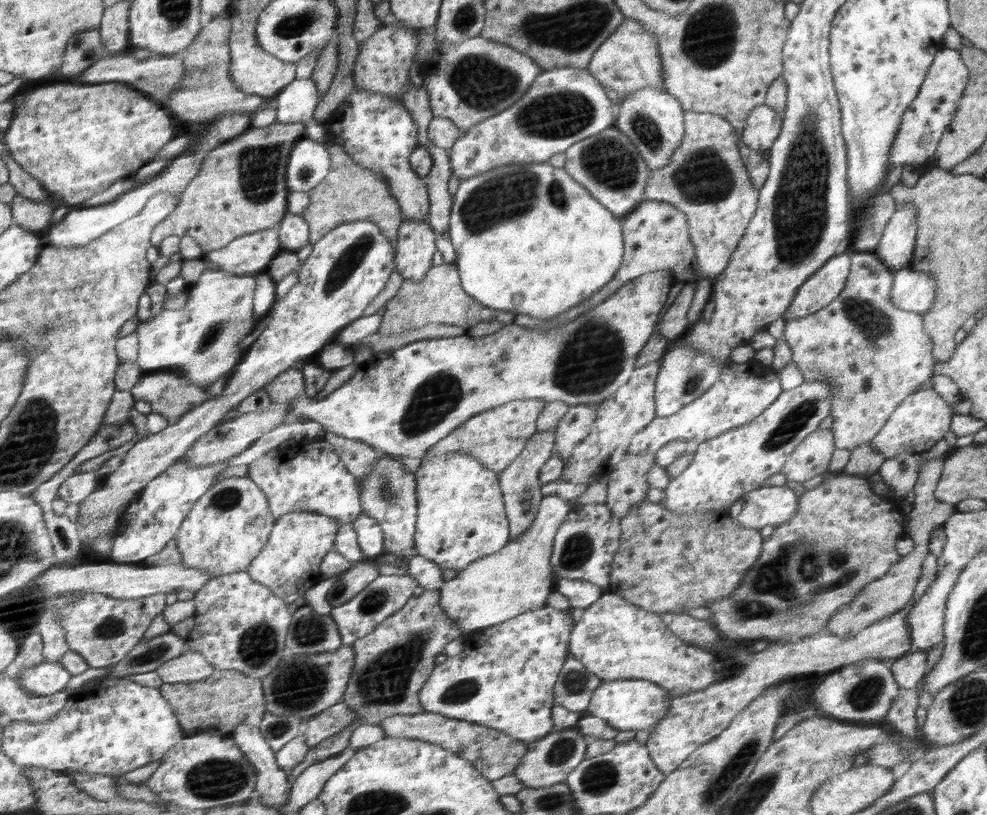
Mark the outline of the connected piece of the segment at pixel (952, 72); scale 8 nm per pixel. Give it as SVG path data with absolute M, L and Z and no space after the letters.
M946 46L939 50L926 73L918 95L908 105L908 109L900 119L900 125L892 143L892 151L888 153L890 164L910 164L917 169L931 164L939 148L940 139L943 138L943 134L956 116L956 109L960 107L960 98L967 83L968 70L959 51Z

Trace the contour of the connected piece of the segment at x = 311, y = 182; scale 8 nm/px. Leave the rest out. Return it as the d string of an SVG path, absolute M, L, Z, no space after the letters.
M302 138L292 148L287 167L287 184L292 191L308 192L327 178L331 170L331 156L327 144Z

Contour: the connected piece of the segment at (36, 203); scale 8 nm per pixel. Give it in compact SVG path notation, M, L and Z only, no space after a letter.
M18 196L11 204L15 216L15 224L33 232L40 231L44 228L52 226L52 216L54 216L54 208L51 202L40 202L40 200L30 200L26 196Z

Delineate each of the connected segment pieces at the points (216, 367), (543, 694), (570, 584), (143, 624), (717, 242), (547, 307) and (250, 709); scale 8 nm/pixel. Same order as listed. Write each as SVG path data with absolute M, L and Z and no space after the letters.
M206 268L200 281L188 287L188 305L182 310L162 311L152 321L140 320L136 332L140 334L139 365L147 373L169 371L182 374L184 378L192 380L201 387L216 384L218 380L226 378L227 382L234 371L243 362L248 348L246 340L248 334L254 330L257 322L254 319L253 296L256 289L256 278L253 275L228 274L222 268L220 271Z
M544 604L540 608L507 620L506 623L488 628L485 631L488 640L484 640L484 632L480 631L483 633L483 636L480 636L480 646L466 646L460 654L447 657L445 661L434 665L429 680L426 680L419 693L423 710L500 729L527 744L550 735L554 728L552 708L555 701L555 684L570 654L568 648L571 644L572 628L576 622L577 619L568 615L566 609L560 610Z
M557 579L554 590L568 598L571 608L582 608L583 610L591 607L608 591L592 581L568 579Z
M86 593L82 598L47 598L46 608L50 605L60 607L62 627L68 635L70 650L76 650L94 668L108 668L122 662L144 638L154 620L165 614L168 606L168 593L134 599L116 599L106 593Z
M685 111L683 114L684 136L670 161L660 169L650 171L645 197L660 200L674 205L680 211L687 213L687 224L690 226L691 242L695 245L696 266L698 278L715 278L727 270L732 255L746 231L746 226L754 210L758 208L758 192L750 184L746 166L738 152L738 134L730 121L712 113Z
M549 162L544 164L511 163L502 167L493 168L491 171L476 175L473 178L464 178L459 182L459 187L454 194L452 210L450 210L450 222L448 238L450 238L455 253L456 267L459 268L462 287L468 295L472 295L478 303L491 309L510 311L514 314L528 314L538 319L551 319L570 307L584 302L590 295L596 294L600 288L607 286L620 270L620 263L623 262L623 254L626 247L623 244L623 222L606 206L588 192L575 178L573 178L564 167L555 168Z
M217 669L206 680L188 683L166 683L161 687L163 695L171 701L176 717L188 737L200 733L210 733L224 737L233 736L238 726L256 726L267 713L267 700L264 699L263 681L246 676L236 670Z

